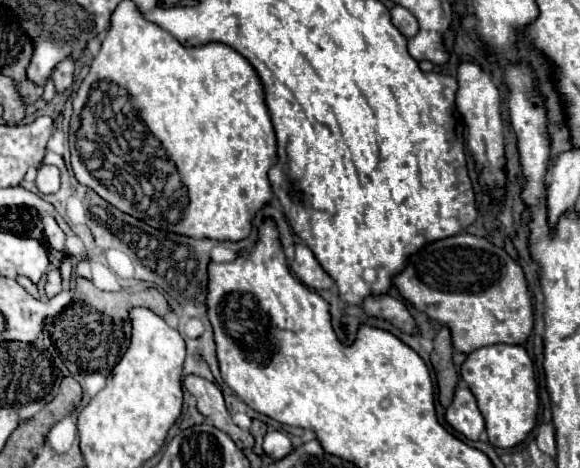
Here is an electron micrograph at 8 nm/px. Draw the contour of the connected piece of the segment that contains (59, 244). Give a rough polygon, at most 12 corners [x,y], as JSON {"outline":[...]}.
{"outline":[[43,215],[43,233],[51,249],[65,247],[65,233],[51,215]]}

